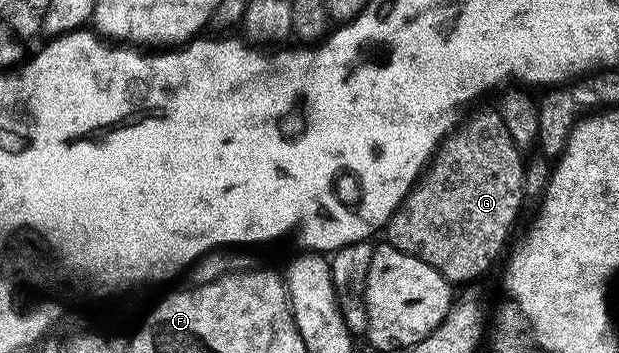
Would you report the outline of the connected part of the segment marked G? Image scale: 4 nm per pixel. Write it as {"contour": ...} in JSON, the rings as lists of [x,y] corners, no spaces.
{"contour":[[[486,108],[479,116],[474,116],[470,121],[467,119],[465,122],[459,123],[458,127],[451,132],[450,137],[444,141],[441,148],[434,153],[434,159],[430,161],[425,172],[422,173],[422,179],[414,185],[414,188],[408,194],[406,199],[401,206],[396,210],[396,214],[390,219],[389,224],[384,229],[384,236],[387,236],[389,247],[400,250],[404,254],[409,256],[415,256],[423,260],[428,266],[432,266],[436,269],[440,275],[448,281],[452,286],[470,286],[497,262],[498,259],[503,256],[507,251],[506,243],[510,240],[510,235],[514,232],[514,223],[518,220],[518,215],[524,211],[524,205],[526,203],[524,194],[524,182],[525,172],[527,165],[524,163],[523,151],[519,150],[516,143],[513,142],[512,136],[508,132],[508,128],[505,125],[504,118],[498,110]]]}

